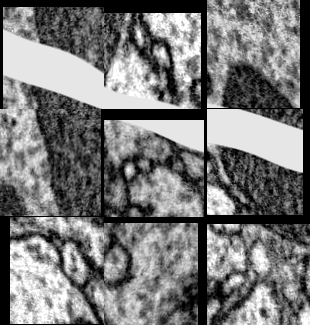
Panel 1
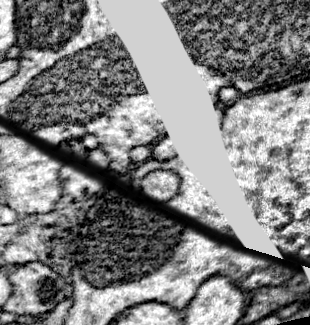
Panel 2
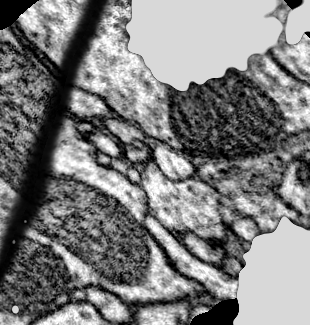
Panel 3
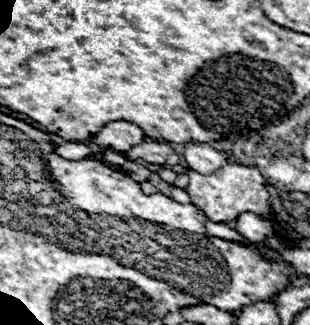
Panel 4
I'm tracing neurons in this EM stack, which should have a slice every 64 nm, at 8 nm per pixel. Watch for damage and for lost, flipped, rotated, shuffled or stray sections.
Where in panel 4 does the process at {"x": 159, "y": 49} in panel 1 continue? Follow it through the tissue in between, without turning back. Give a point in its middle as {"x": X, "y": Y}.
{"x": 121, "y": 135}

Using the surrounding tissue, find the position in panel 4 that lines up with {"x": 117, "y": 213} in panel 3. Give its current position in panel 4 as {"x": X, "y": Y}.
{"x": 177, "y": 235}

